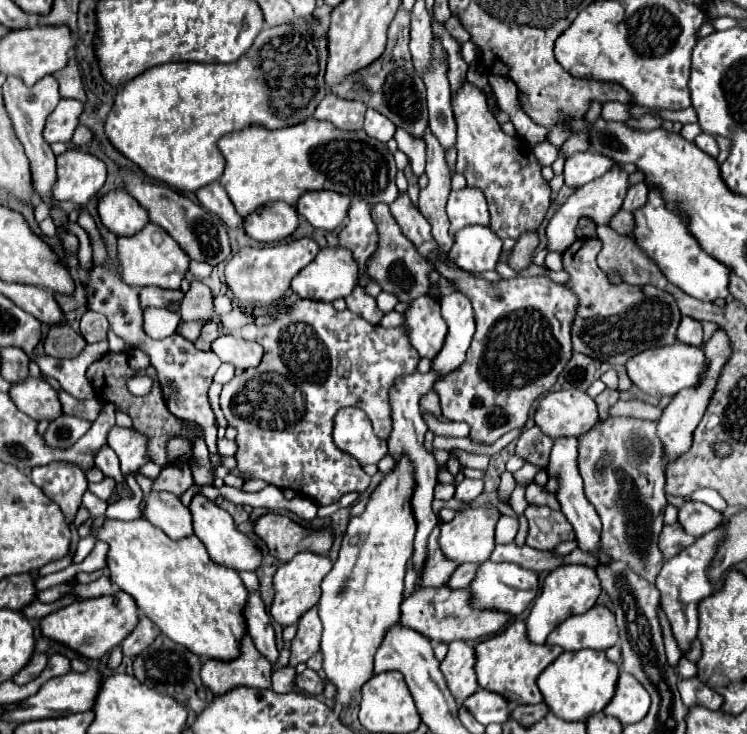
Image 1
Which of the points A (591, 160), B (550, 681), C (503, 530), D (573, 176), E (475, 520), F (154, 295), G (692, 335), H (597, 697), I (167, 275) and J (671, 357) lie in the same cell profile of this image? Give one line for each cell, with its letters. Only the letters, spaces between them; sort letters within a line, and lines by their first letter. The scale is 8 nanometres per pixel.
A D
B H
C
E
F
G
I
J

